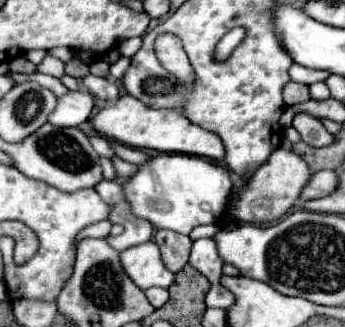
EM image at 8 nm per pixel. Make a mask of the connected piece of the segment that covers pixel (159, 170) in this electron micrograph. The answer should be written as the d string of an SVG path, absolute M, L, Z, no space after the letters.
M155 155L123 183L123 195L135 219L147 219L155 229L171 229L181 235L189 235L199 225L215 223L229 193L229 171L195 155Z

